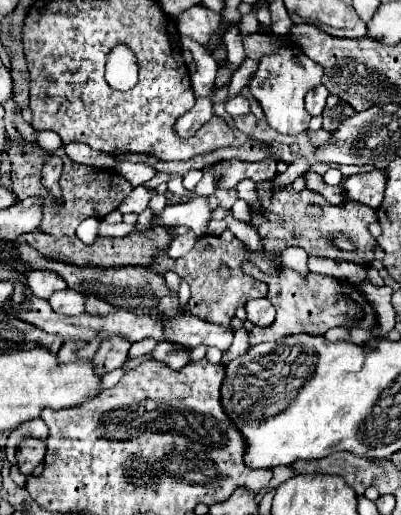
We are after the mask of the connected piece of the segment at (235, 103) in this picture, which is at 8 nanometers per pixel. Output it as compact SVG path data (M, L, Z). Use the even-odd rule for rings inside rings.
M233 96L225 102L225 110L231 116L241 116L241 114L249 112L249 102L243 96Z

